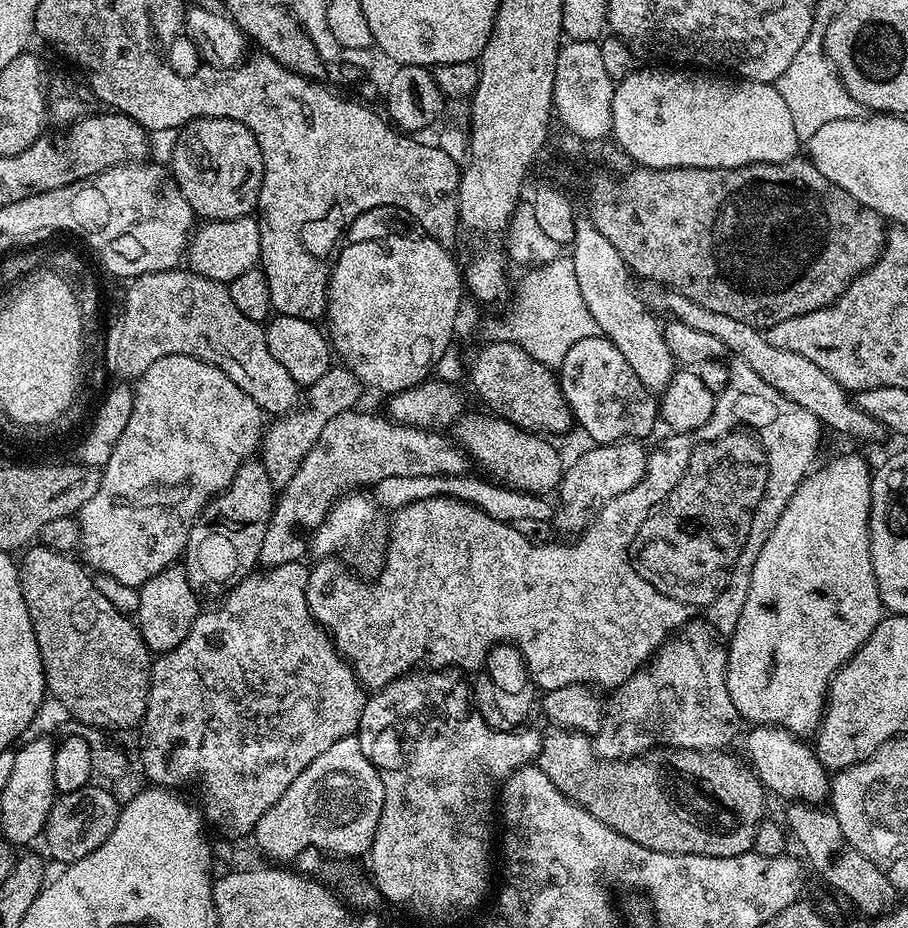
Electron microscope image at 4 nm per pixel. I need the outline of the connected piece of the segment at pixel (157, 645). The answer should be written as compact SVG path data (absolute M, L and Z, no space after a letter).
M173 566L154 574L150 582L139 588L140 597L134 623L140 629L140 637L146 642L149 652L163 654L174 651L189 634L195 618L202 611L201 597L190 586L183 567Z

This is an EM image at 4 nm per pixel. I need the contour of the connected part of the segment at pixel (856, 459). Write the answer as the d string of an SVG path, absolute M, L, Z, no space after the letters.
M836 456L825 468L817 467L804 477L798 490L790 498L786 510L782 510L782 518L770 530L770 538L762 546L758 558L752 567L750 590L746 594L746 606L742 606L742 614L736 623L736 629L726 644L728 653L728 669L726 670L726 686L730 690L730 698L734 701L737 717L741 721L749 720L749 725L759 726L771 724L778 728L785 728L801 738L808 738L820 726L824 716L824 706L828 698L828 687L836 671L854 655L855 652L874 634L882 619L882 605L878 594L878 582L874 578L872 565L872 551L870 550L870 506L872 505L872 474L873 469L860 456Z

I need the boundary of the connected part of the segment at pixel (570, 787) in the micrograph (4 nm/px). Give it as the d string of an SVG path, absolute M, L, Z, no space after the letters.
M553 727L551 731L542 736L538 757L538 766L546 774L546 778L550 778L550 782L558 788L566 799L572 800L590 814L594 814L594 818L598 818L598 822L610 826L610 830L630 838L630 842L638 842L638 846L646 846L650 850L658 850L662 854L698 854L699 856L713 856L714 858L730 858L731 856L753 851L756 831L760 826L761 820L765 819L766 816L766 812L764 812L766 789L760 783L760 779L757 778L756 773L752 771L751 767L745 766L743 763L740 765L732 756L724 756L728 754L695 752L692 748L673 748L671 746L653 747L651 751L641 755L639 758L614 761L601 760L594 751L593 741L584 733L561 727Z

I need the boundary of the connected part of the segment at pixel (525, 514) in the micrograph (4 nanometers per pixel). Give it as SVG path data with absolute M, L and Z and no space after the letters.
M465 474L463 476L386 478L374 486L374 498L381 509L395 510L402 506L410 506L410 502L418 502L419 500L425 500L426 498L434 498L435 496L453 496L456 500L462 500L467 504L473 504L475 508L481 508L483 512L490 514L490 518L494 518L503 524L511 524L513 526L525 526L524 524L544 524L547 520L549 523L549 521L553 519L554 504L553 501L548 501L549 497L547 495L534 492L520 492L517 488L507 487L499 482L493 482L491 479L488 479L489 481L478 480L472 475L473 474Z

